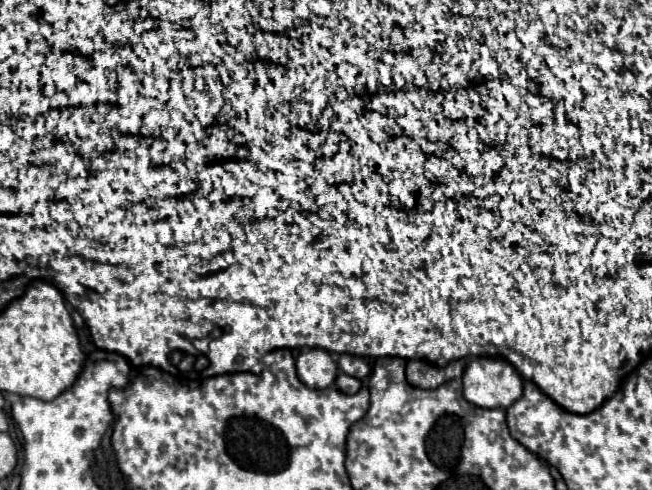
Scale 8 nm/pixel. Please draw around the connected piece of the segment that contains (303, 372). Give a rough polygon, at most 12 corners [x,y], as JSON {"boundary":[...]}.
{"boundary":[[326,350],[296,358],[298,378],[308,388],[334,384],[338,366]]}

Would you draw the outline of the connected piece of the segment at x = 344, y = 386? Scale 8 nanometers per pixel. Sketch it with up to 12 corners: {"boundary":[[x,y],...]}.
{"boundary":[[338,374],[336,388],[344,394],[356,394],[360,380]]}

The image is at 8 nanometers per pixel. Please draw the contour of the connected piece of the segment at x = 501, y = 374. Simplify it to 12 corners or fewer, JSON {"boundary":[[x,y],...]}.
{"boundary":[[474,358],[462,382],[480,408],[508,408],[520,374],[502,358]]}

